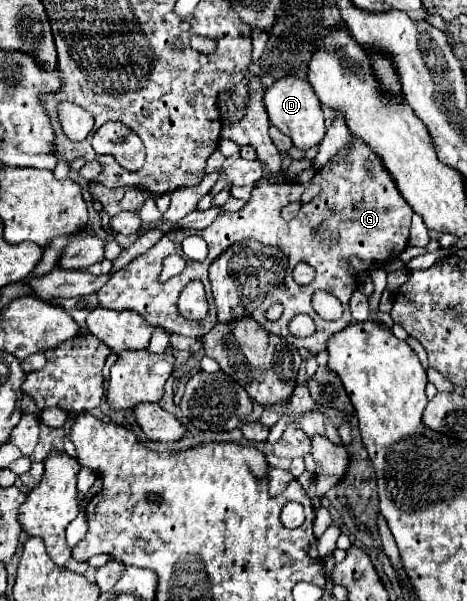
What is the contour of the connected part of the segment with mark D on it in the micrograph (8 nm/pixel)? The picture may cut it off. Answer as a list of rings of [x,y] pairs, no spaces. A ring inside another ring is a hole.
[[[281,78],[273,86],[269,86],[265,92],[265,110],[269,114],[269,122],[275,124],[285,136],[289,136],[293,146],[299,150],[309,150],[317,146],[325,136],[321,102],[317,100],[311,84],[305,80]]]

